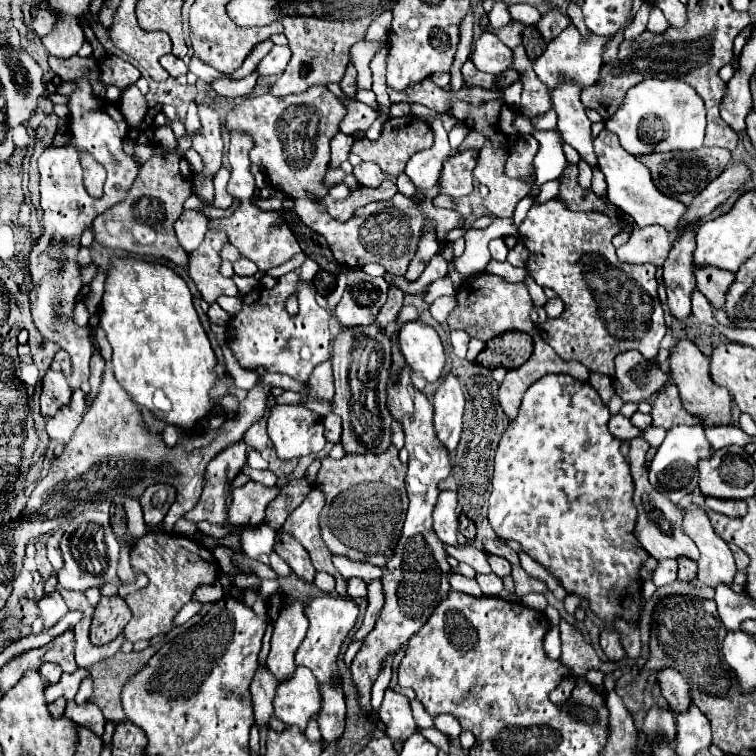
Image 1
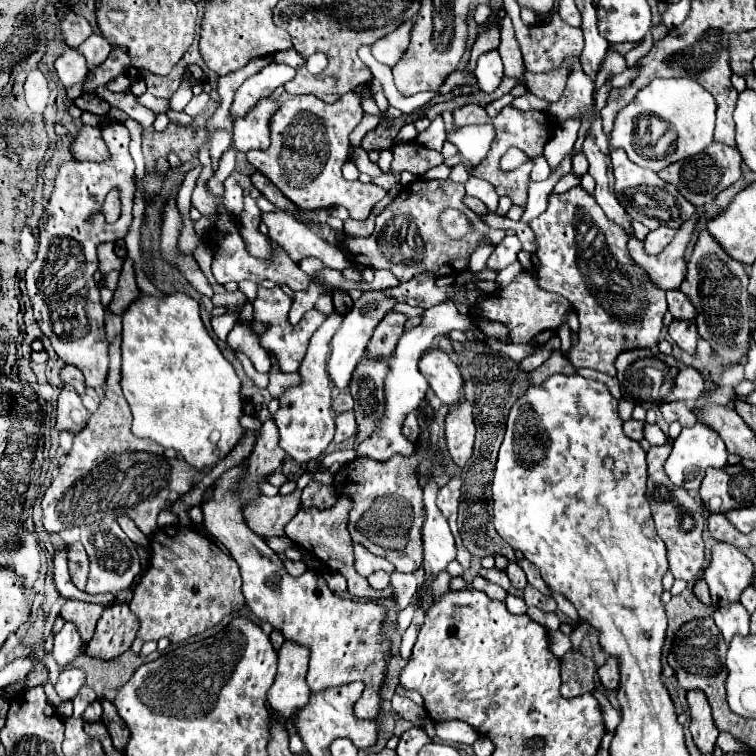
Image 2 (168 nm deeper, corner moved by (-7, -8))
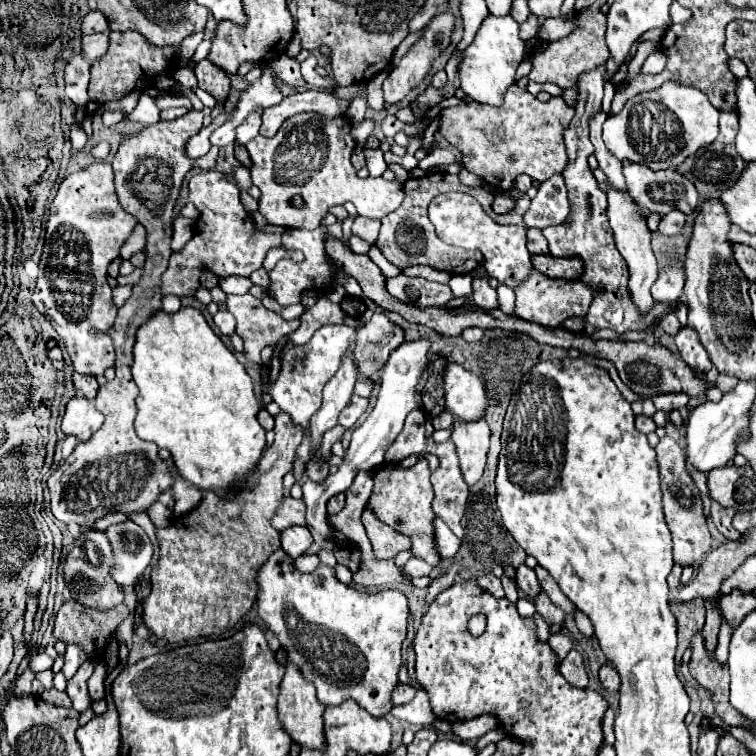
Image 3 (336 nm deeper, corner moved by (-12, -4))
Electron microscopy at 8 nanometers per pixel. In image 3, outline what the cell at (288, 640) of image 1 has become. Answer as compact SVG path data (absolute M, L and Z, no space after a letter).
M286 666L284 680L280 684L280 696L278 696L278 720L282 722L282 728L290 734L290 738L300 744L302 748L312 748L312 750L326 750L326 738L324 738L324 722L322 722L322 712L320 702L316 702L316 690L312 682L302 678L302 674L294 666Z

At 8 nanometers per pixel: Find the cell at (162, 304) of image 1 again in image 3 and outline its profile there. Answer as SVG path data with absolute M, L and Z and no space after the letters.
M190 306L176 314L160 310L140 326L132 376L140 390L136 434L166 448L180 476L196 488L212 490L222 500L238 494L258 466L266 430L256 420L260 404L252 390L252 378L212 332L202 312Z

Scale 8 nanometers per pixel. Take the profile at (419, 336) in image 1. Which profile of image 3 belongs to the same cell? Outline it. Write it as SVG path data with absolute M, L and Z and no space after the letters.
M448 362L444 374L444 390L446 406L458 420L476 422L484 418L488 398L482 380L474 372L464 370L456 362Z

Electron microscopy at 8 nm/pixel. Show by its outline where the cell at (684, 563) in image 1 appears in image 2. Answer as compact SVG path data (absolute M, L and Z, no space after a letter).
M697 578L697 580L695 580L693 592L695 592L695 596L697 596L701 602L711 604L711 598L709 598L709 588L707 588L707 584L705 584L705 580L703 580L703 578Z

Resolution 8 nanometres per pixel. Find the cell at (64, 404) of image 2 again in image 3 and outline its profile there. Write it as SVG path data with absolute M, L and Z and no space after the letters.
M74 396L68 406L66 414L62 418L62 432L72 434L78 440L86 442L100 426L104 424L104 416L96 410L92 400L86 400L84 396Z

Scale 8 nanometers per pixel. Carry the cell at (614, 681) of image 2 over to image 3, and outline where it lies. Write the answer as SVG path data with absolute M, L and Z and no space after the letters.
M602 666L600 668L600 682L610 692L616 692L620 688L620 676L612 666Z

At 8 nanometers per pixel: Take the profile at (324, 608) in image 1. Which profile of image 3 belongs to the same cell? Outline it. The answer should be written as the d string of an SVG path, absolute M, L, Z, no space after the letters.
M284 552L284 554L272 554L270 560L260 568L260 574L258 574L258 614L260 618L264 620L264 624L268 626L268 630L274 632L274 636L280 640L280 646L286 650L288 654L288 660L302 672L304 678L308 678L308 682L312 682L316 686L316 698L322 706L338 706L342 704L344 700L352 698L358 702L360 708L368 710L372 716L386 716L392 708L392 700L390 700L390 694L394 690L394 686L398 684L398 668L402 664L402 642L406 638L406 632L408 632L408 600L404 596L402 590L396 590L396 588L388 588L388 590L380 590L380 592L364 592L364 590L356 590L352 586L346 586L342 584L338 578L336 578L336 570L326 566L326 564L320 564L314 572L310 574L302 574L298 572L294 566L292 566L292 558Z

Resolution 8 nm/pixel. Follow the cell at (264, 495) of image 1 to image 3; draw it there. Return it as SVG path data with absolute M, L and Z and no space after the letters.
M286 496L276 518L272 518L272 524L276 526L276 530L284 530L290 526L304 526L304 502Z

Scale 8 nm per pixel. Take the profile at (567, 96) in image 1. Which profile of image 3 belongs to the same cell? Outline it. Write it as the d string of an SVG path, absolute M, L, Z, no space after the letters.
M606 186L606 188L608 188L608 192L606 192L608 194L608 220L614 230L616 248L628 264L628 274L630 274L628 276L628 292L630 292L632 302L636 304L636 308L644 316L654 306L652 296L650 296L650 286L658 278L656 258L650 248L650 230L644 222L636 222L636 218L632 218L632 214L628 214L628 198L624 198L624 194L620 194L620 190L612 190L612 186Z

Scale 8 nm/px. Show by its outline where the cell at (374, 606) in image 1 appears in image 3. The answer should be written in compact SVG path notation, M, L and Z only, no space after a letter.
M412 558L406 562L404 570L410 574L410 576L424 576L424 574L430 574L432 572L432 566L428 562L424 562L422 558Z

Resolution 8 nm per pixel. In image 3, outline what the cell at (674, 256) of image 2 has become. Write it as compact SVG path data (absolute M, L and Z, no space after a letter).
M668 266L666 270L660 272L658 280L652 286L652 298L654 302L662 302L662 304L672 304L676 300L682 298L682 288L686 282L686 274L682 268L674 268Z

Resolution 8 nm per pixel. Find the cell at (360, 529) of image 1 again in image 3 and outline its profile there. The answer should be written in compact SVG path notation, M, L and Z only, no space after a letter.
M418 460L412 468L400 468L398 464L382 466L374 472L374 490L368 500L376 518L380 522L400 530L402 534L410 534L412 538L412 554L424 558L428 564L438 566L442 562L440 554L434 546L434 512L432 512L432 484L430 484L430 468L426 460Z

